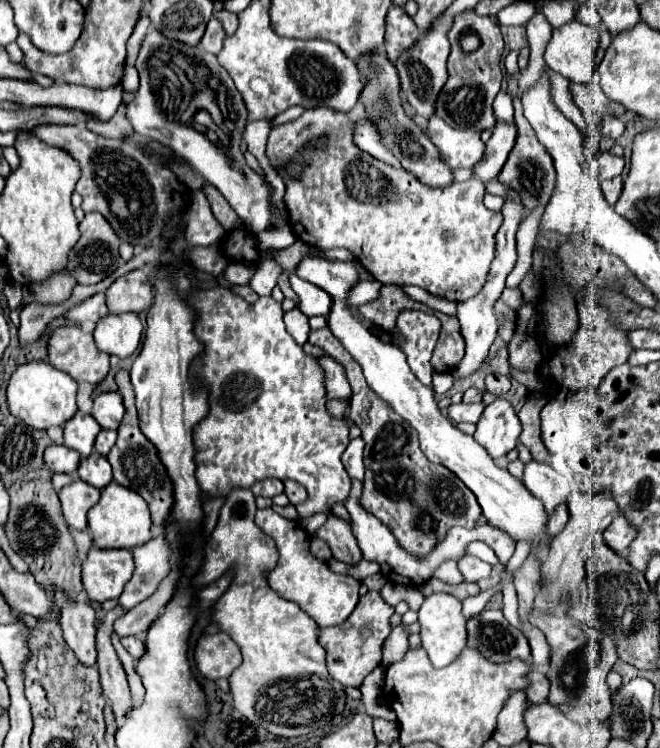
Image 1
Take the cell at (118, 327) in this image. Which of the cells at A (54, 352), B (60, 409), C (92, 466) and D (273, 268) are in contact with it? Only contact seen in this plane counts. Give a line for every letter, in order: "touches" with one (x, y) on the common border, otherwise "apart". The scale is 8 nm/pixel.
A: touches (96, 344)
B: apart
C: apart
D: apart

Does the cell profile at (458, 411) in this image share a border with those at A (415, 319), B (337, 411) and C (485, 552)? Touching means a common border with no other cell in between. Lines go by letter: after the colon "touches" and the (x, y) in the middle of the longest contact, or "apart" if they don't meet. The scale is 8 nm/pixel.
A: apart
B: apart
C: apart

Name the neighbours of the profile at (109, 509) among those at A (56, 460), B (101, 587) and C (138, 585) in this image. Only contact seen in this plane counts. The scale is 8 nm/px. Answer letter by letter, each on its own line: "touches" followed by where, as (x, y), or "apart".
A: apart
B: touches (110, 548)
C: touches (142, 544)

